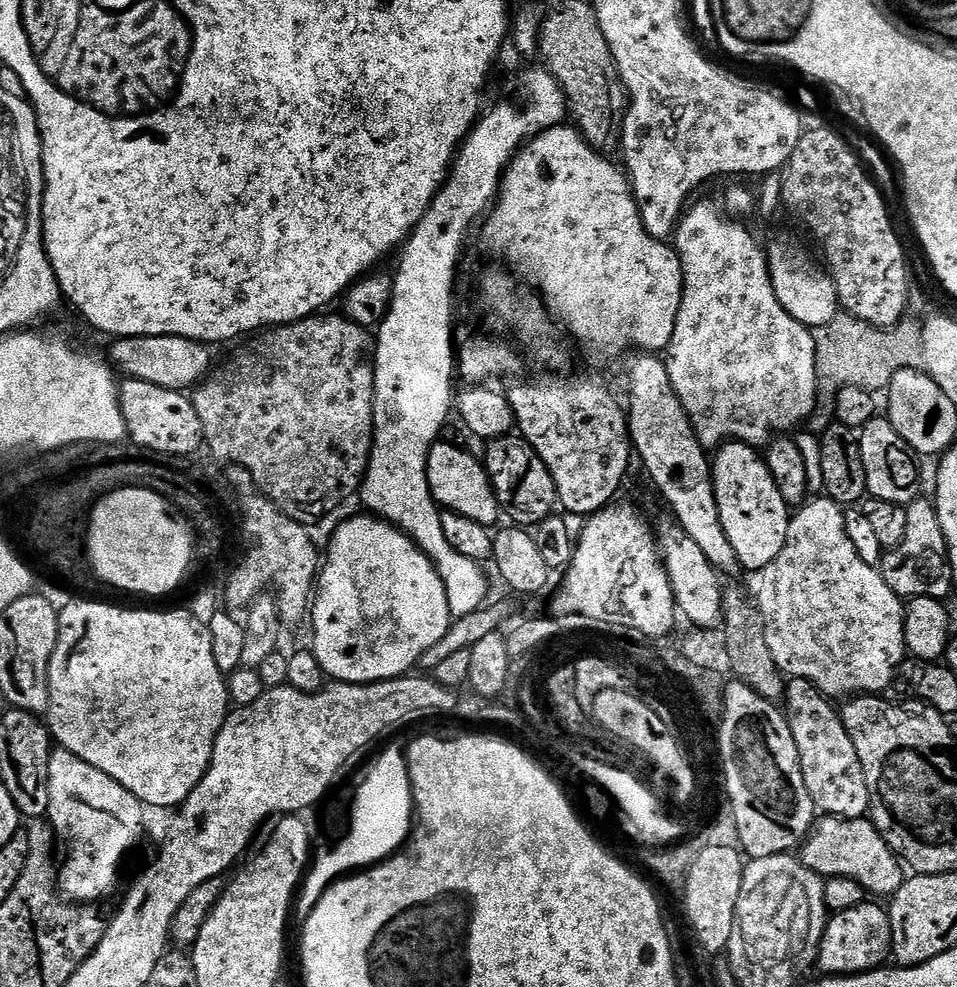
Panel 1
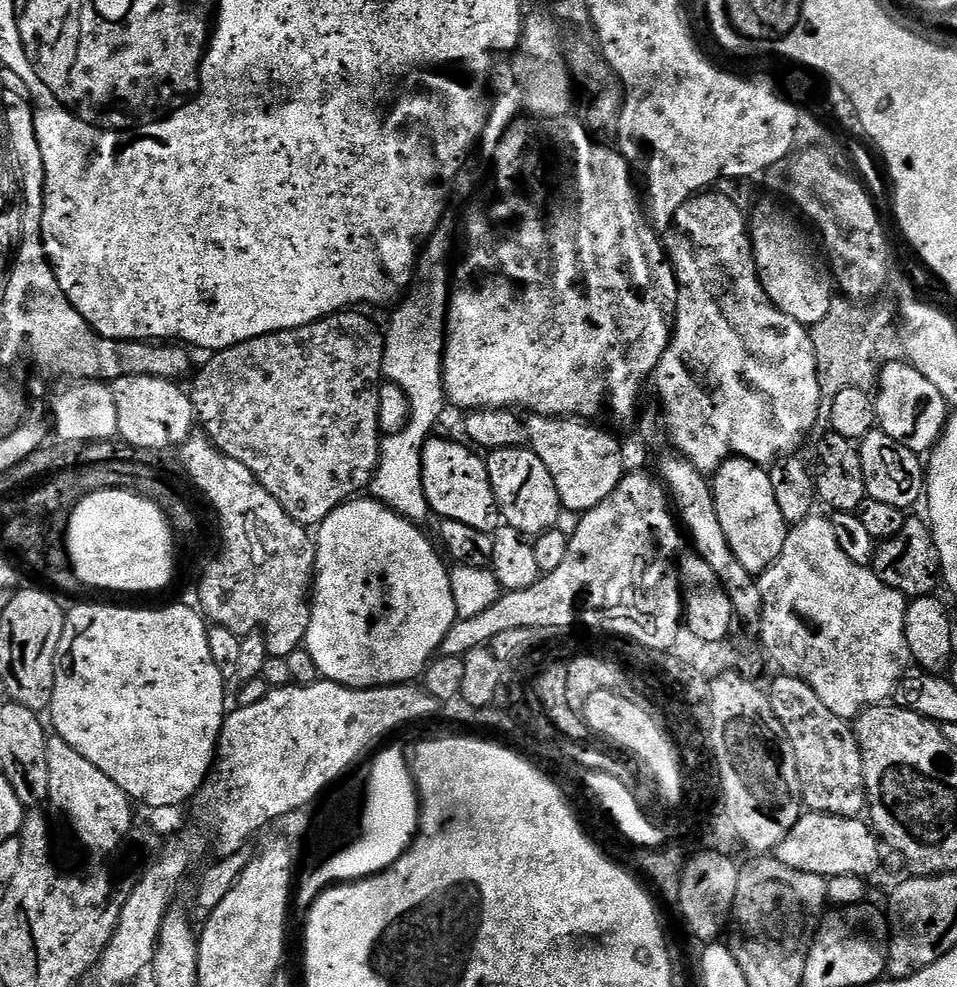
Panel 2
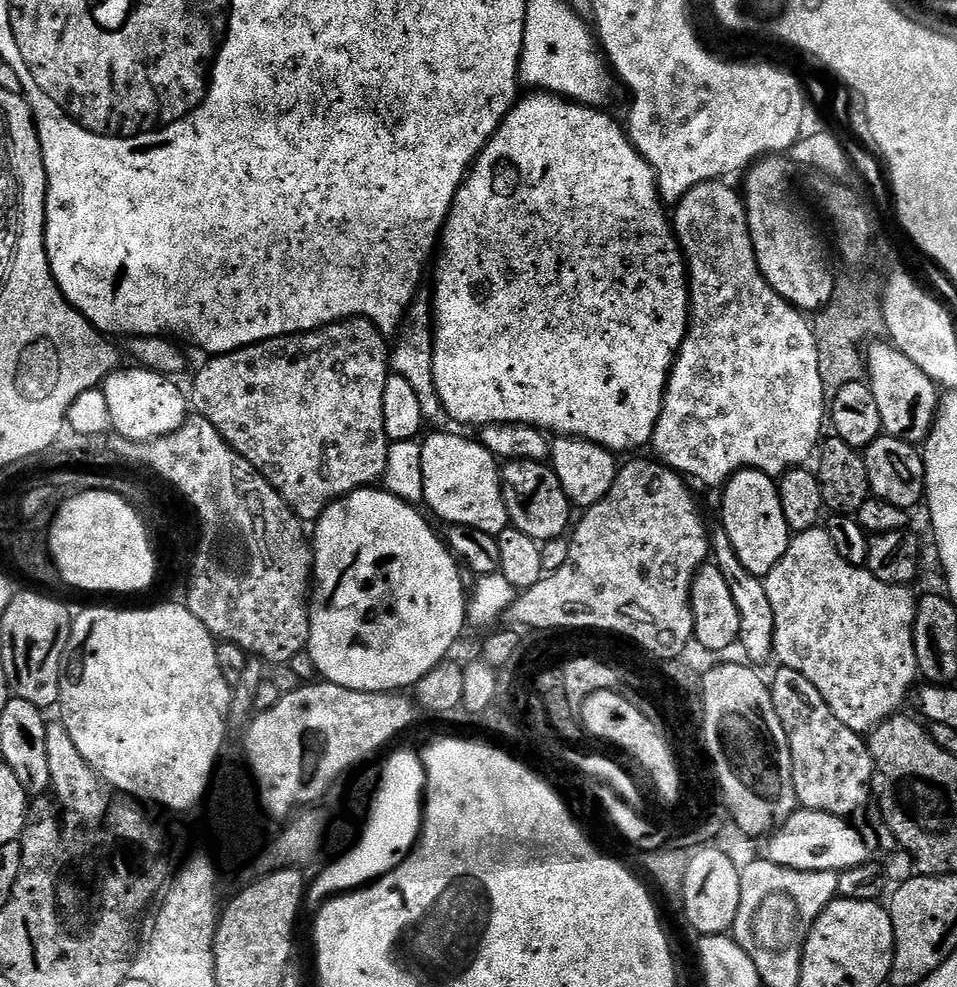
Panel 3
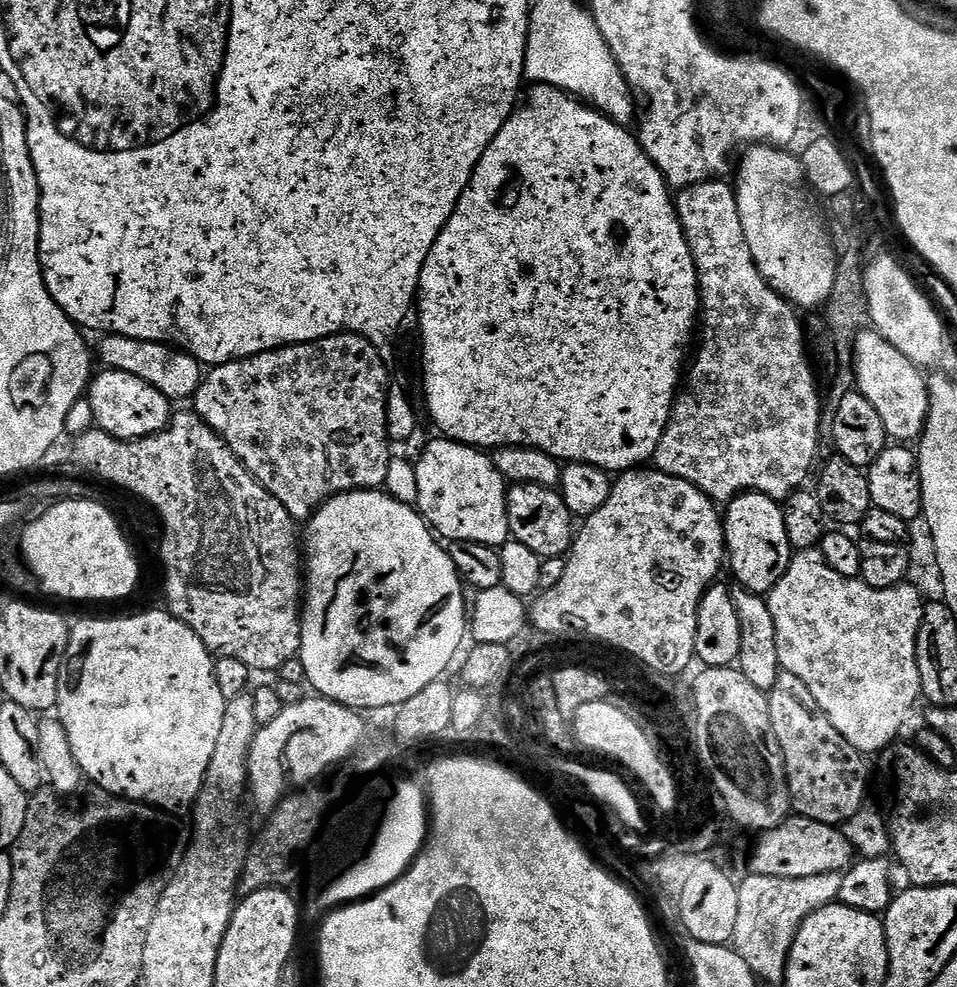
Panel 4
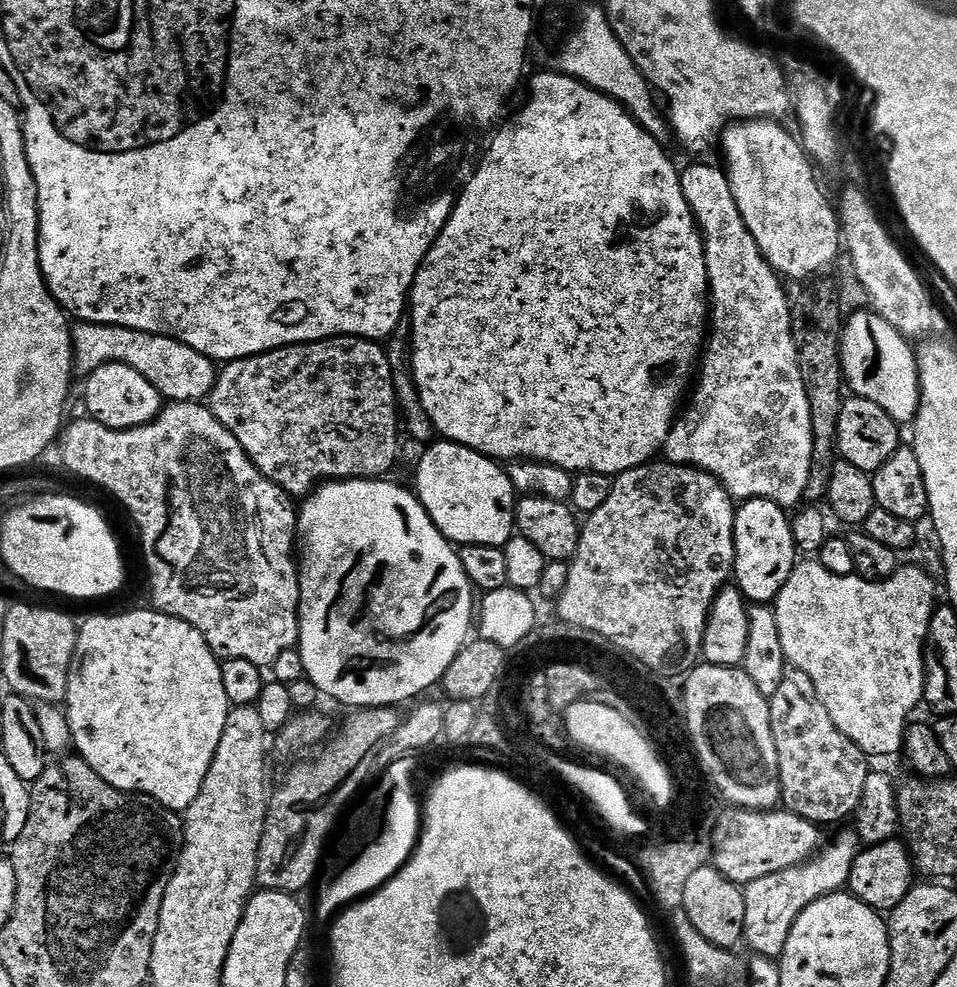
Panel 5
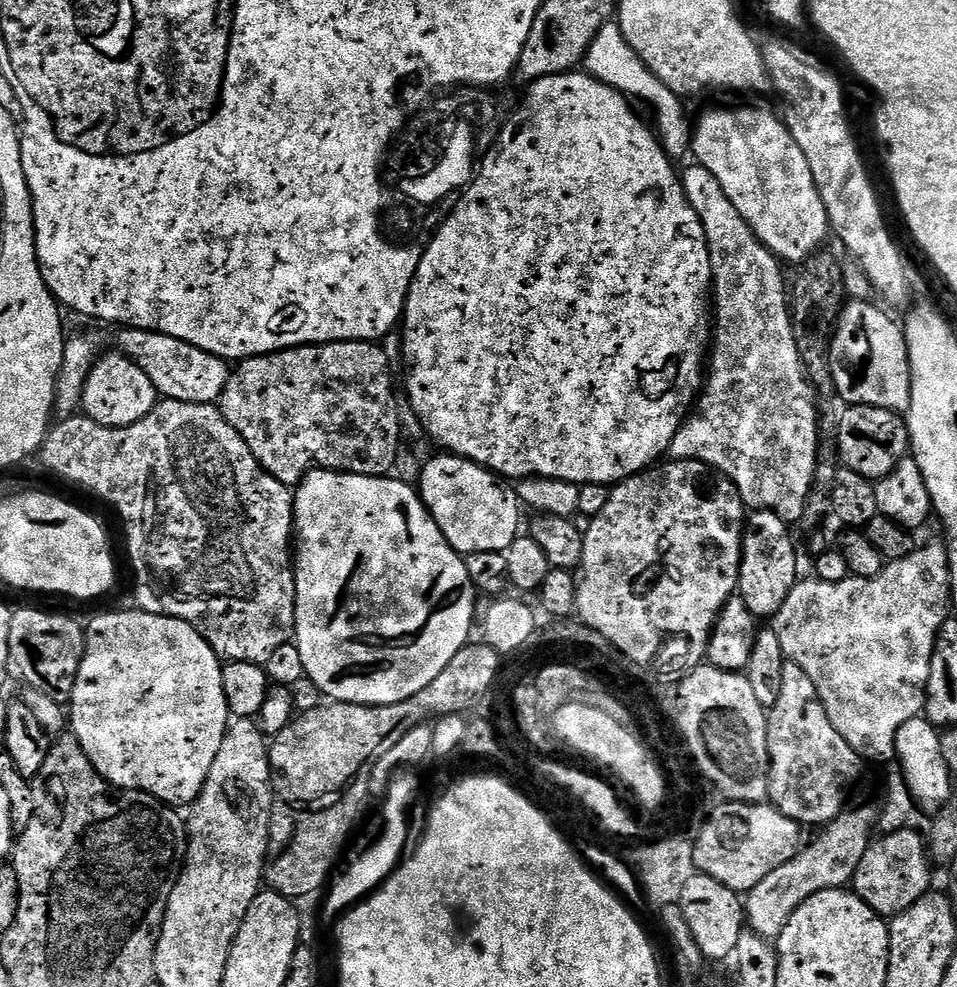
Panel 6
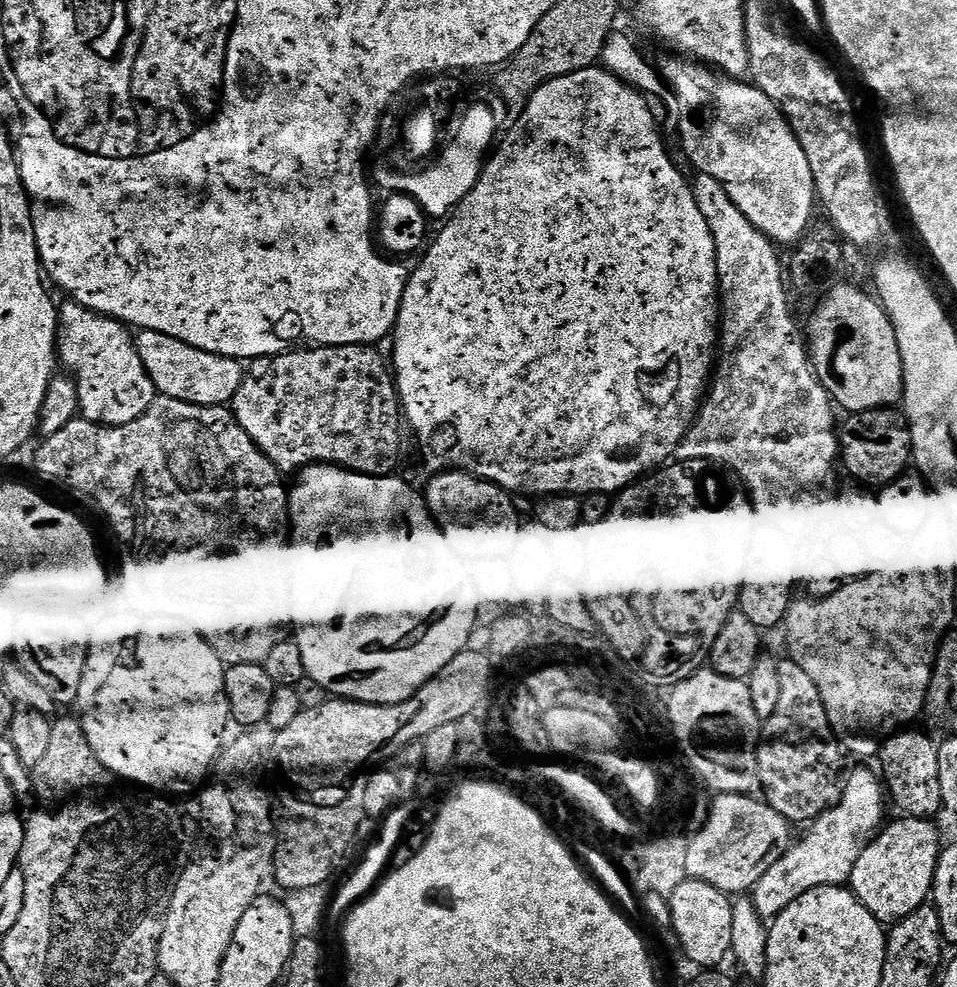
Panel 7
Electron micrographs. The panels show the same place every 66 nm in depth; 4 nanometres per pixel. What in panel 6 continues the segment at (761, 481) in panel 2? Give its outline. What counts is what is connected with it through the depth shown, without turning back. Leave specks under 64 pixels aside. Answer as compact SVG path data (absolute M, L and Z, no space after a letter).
M756 510L747 517L740 554L738 595L757 618L775 617L790 590L798 583L796 544L788 528L789 525L776 512Z

